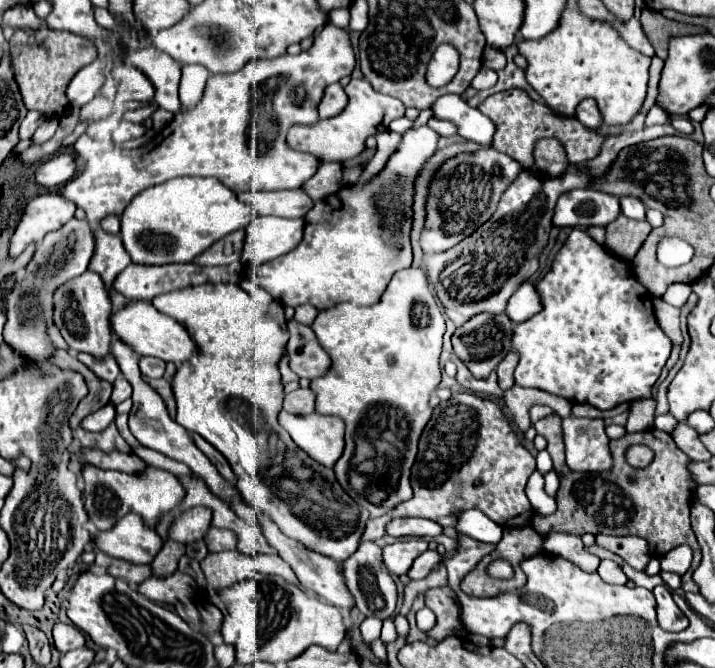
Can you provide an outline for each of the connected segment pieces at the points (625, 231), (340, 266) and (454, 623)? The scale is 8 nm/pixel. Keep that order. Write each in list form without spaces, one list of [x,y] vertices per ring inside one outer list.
[[[619,216],[617,220],[613,220],[607,226],[607,234],[603,228],[587,228],[587,234],[593,236],[599,244],[603,244],[603,236],[605,236],[605,246],[625,258],[625,260],[633,260],[637,250],[643,246],[645,238],[649,236],[651,226],[649,222],[637,222],[625,216]]]
[[[429,126],[407,130],[395,154],[387,160],[385,168],[365,184],[347,184],[339,192],[315,200],[313,208],[305,214],[305,234],[297,248],[261,264],[257,270],[257,284],[261,284],[277,302],[297,308],[311,304],[317,310],[329,310],[335,304],[349,302],[355,306],[373,306],[379,302],[389,280],[395,272],[411,268],[411,226],[413,226],[413,194],[415,180],[421,168],[437,150],[439,134]]]
[[[449,586],[443,588],[431,588],[425,594],[425,606],[431,608],[437,616],[435,628],[427,632],[429,638],[441,642],[449,636],[467,636],[467,630],[461,622],[461,612],[459,612],[459,602],[455,592]]]

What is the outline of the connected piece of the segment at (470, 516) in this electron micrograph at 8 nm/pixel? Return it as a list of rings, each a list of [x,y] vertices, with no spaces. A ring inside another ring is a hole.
[[[479,510],[459,512],[457,522],[455,522],[455,530],[459,534],[465,532],[465,536],[471,536],[471,538],[475,538],[479,542],[487,542],[487,544],[497,544],[503,536],[503,528],[499,528],[499,524],[489,520]]]

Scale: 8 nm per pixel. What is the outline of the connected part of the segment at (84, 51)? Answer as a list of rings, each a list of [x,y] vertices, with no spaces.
[[[41,28],[39,32],[15,32],[9,40],[9,54],[25,108],[37,110],[47,118],[61,120],[71,110],[65,94],[67,84],[83,66],[97,58],[97,48],[89,40],[83,40],[71,32]]]

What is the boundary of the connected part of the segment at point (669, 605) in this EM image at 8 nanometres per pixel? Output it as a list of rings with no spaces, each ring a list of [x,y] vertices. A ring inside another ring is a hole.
[[[657,586],[653,590],[657,600],[657,620],[659,626],[667,632],[681,632],[687,626],[685,614],[679,610],[679,606],[673,602],[671,592],[667,586]]]

